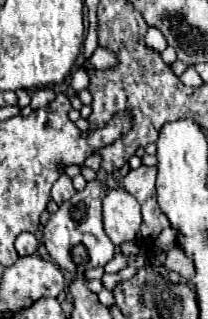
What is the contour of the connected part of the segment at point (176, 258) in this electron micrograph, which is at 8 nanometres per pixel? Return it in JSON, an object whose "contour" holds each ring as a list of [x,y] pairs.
{"contour":[[[177,245],[167,253],[165,267],[167,267],[169,271],[177,271],[177,273],[181,273],[183,279],[191,277],[191,261],[187,261],[187,257],[183,257],[183,251],[181,251]]]}

